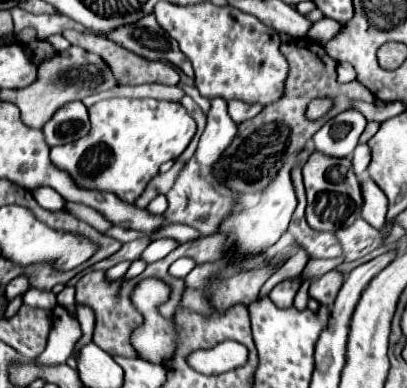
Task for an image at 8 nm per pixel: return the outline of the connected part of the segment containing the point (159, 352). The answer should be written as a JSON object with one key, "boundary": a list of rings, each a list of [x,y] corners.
{"boundary":[[[160,316],[150,320],[144,318],[144,324],[132,332],[130,340],[142,358],[154,364],[162,364],[168,356],[174,354],[174,338],[174,320],[166,320]]]}

